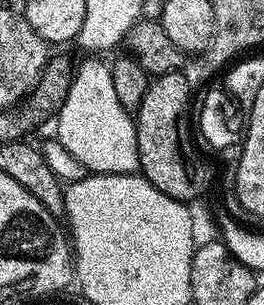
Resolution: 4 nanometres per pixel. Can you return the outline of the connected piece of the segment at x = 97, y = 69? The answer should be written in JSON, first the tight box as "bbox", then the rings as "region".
{"bbox":[54,56,140,176],"region":[[[88,56],[84,63],[78,66],[78,92],[68,95],[62,104],[60,113],[54,119],[55,137],[59,139],[70,155],[77,157],[96,176],[127,176],[135,174],[140,169],[138,160],[138,140],[136,139],[136,123],[133,115],[118,101],[114,92],[111,65],[106,61],[99,62],[99,57]]]}

